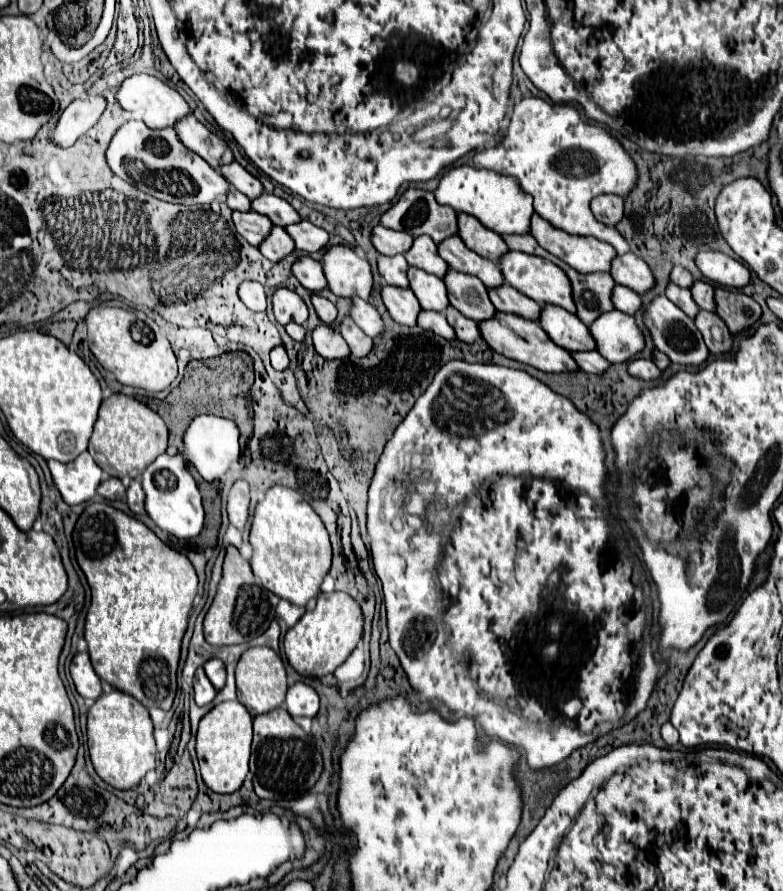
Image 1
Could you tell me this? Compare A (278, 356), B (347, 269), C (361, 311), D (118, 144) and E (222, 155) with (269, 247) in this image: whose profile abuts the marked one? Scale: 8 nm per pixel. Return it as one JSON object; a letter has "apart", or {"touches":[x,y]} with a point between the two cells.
{"A":"apart","B":"apart","C":"apart","D":"apart","E":"apart"}

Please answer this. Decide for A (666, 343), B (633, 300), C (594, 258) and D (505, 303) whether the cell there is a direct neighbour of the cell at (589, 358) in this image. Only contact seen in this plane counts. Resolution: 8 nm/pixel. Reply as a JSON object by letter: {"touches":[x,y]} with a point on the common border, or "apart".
{"A":"apart","B":"apart","C":"apart","D":"apart"}

